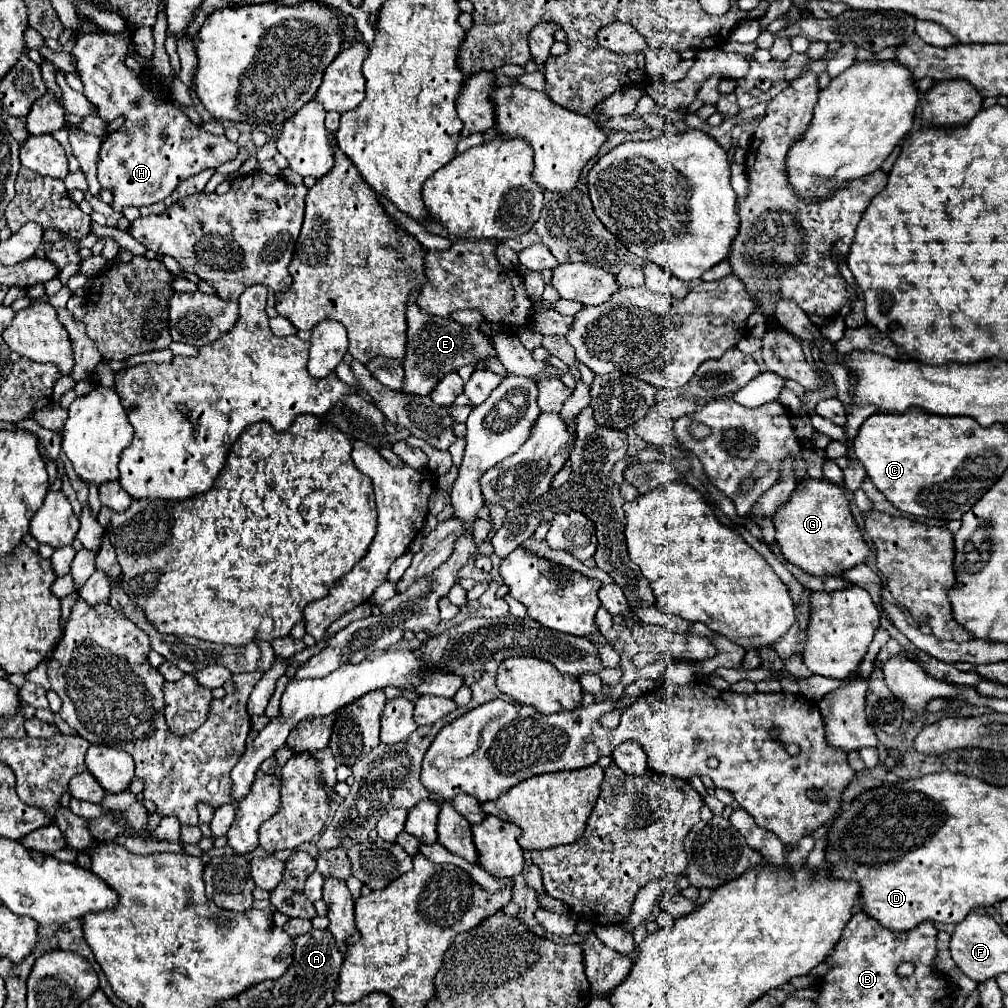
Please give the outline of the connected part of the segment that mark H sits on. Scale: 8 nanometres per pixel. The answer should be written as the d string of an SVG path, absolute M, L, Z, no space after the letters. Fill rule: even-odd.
M131 26L125 28L125 40L109 34L83 34L73 54L77 58L77 74L85 86L85 96L97 106L103 120L125 116L125 124L103 140L97 178L101 188L113 194L111 208L123 212L127 206L149 206L167 198L175 186L207 168L217 168L237 156L237 146L225 136L213 136L193 124L179 108L169 104L169 94L157 82L143 82L123 64L127 56L127 40Z

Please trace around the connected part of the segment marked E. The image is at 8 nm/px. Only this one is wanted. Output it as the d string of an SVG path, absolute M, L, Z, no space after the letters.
M421 291L414 292L407 302L407 354L405 354L405 386L403 392L411 394L429 394L435 384L449 372L457 372L461 366L475 366L477 370L485 368L485 358L497 356L493 340L477 328L461 326L451 318L439 318L417 308L416 300Z

